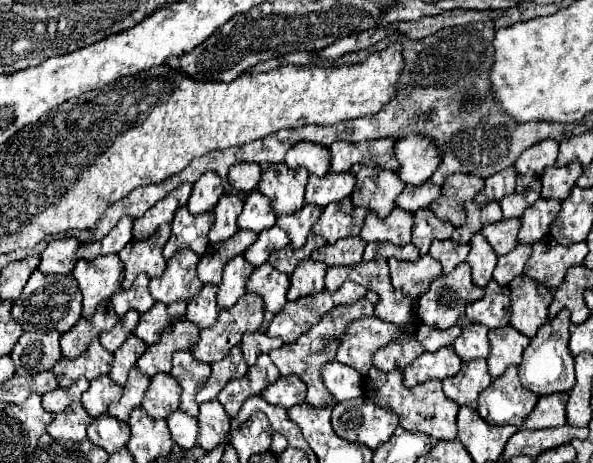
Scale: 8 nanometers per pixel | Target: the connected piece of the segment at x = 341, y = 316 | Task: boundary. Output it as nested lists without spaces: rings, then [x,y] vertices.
[[[365,298],[349,304],[349,306],[339,306],[331,312],[327,312],[315,326],[311,326],[303,336],[299,336],[295,342],[291,344],[283,344],[281,348],[277,350],[271,350],[269,356],[273,360],[273,364],[279,368],[281,376],[287,376],[287,374],[295,374],[299,376],[305,384],[307,384],[307,398],[305,402],[315,406],[315,408],[323,408],[323,406],[335,406],[337,400],[331,396],[331,392],[327,392],[325,384],[323,384],[323,378],[321,378],[321,368],[323,364],[329,364],[335,360],[335,352],[339,348],[339,340],[343,338],[343,332],[347,328],[347,324],[359,320],[359,318],[367,318],[373,314],[373,304]]]

